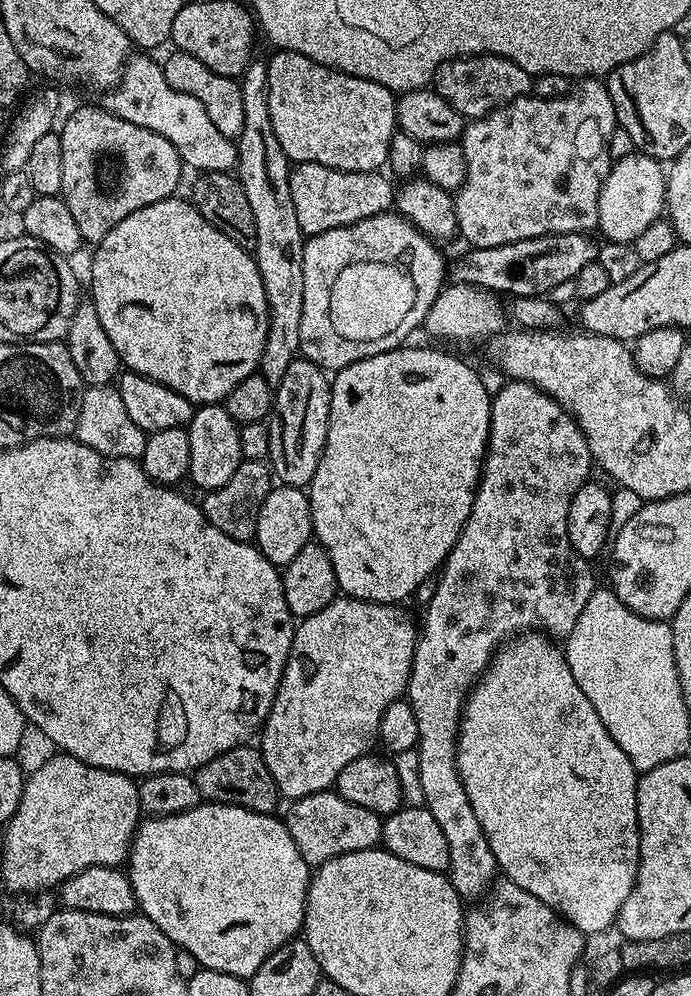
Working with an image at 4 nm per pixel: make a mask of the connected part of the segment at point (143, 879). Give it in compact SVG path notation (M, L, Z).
M201 802L197 808L192 808L189 812L173 816L154 816L145 819L137 827L126 861L126 871L134 886L139 911L150 922L154 922L154 926L158 926L158 930L162 930L162 934L166 934L166 938L170 938L177 949L189 951L197 959L200 968L218 970L222 974L241 978L251 978L258 970L258 966L262 966L262 962L266 962L266 958L270 958L270 954L278 950L278 946L293 939L301 931L304 923L304 907L308 897L310 866L302 858L294 838L290 838L287 823L281 817L279 820L278 817L279 815L266 812L251 812L233 804Z

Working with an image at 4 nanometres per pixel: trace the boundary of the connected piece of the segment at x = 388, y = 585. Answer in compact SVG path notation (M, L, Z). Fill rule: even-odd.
M401 346L370 358L362 358L339 369L331 377L332 397L324 452L320 456L318 470L314 470L312 483L306 489L312 507L312 530L315 539L330 554L339 591L353 600L372 600L375 604L395 605L400 602L396 600L406 599L419 584L426 583L428 579L429 583L447 560L454 542L458 542L464 524L470 518L476 488L480 485L480 469L484 467L484 453L488 450L492 396L486 392L481 373L448 352L439 352L436 348L408 347Z

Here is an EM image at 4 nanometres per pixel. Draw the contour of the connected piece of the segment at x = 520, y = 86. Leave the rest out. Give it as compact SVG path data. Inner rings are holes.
M458 56L442 62L432 76L431 87L459 116L475 118L490 114L495 108L506 106L532 91L533 77L522 66L501 56Z

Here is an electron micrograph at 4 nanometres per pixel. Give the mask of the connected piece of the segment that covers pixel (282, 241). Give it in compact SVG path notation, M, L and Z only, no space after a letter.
M253 59L243 76L239 77L242 90L242 130L235 137L236 167L242 190L246 190L246 198L250 202L250 210L254 210L254 222L258 226L258 242L254 249L254 259L258 266L258 274L262 274L262 286L266 290L268 303L268 333L266 346L260 355L259 375L266 378L273 386L282 382L282 374L286 374L290 362L300 356L300 331L302 330L302 254L304 253L305 235L298 226L298 218L294 211L294 202L290 199L290 174L292 168L287 154L278 146L278 138L274 138L274 126L270 123L270 106L268 105L268 66L263 59Z

